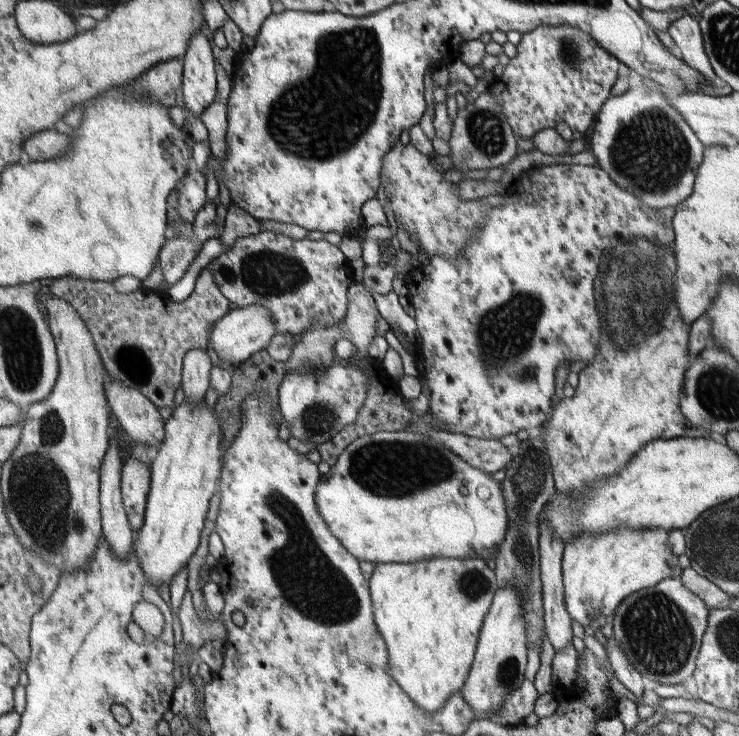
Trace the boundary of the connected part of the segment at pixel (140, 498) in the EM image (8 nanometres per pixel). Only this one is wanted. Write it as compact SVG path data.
M127 455L123 464L122 496L131 529L136 532L144 525L149 491L150 468L144 466L136 456Z

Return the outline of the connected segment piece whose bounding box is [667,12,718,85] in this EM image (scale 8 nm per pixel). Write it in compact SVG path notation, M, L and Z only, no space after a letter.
M679 13L668 28L668 34L682 51L684 61L694 68L708 84L715 84L716 72L704 50L704 42L699 17L694 13Z

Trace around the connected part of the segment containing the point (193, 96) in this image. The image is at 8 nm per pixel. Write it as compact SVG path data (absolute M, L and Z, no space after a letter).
M204 34L191 40L184 60L183 100L186 111L179 106L171 109L172 120L183 128L190 116L200 119L211 107L216 94L216 68L212 48Z

